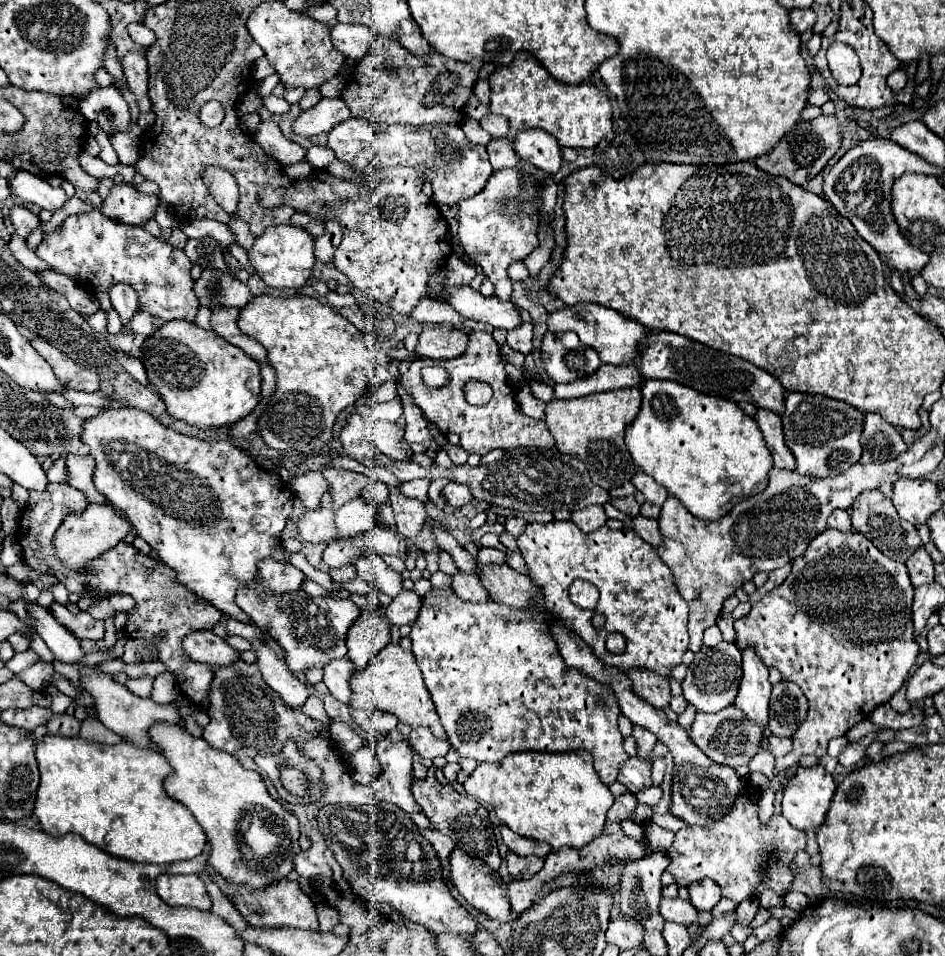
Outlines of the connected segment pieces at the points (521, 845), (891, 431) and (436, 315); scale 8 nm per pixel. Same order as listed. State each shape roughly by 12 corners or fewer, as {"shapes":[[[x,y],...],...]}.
{"shapes":[[[500,825],[502,841],[518,855],[546,857],[552,847]],[[880,413],[864,415],[860,463],[884,463],[906,449]],[[424,297],[408,317],[418,323],[450,323],[468,335],[492,333],[491,325],[464,319],[450,305]]]}

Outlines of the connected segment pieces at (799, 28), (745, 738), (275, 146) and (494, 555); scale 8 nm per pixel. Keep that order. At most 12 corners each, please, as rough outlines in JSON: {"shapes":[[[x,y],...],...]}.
{"shapes":[[[812,9],[790,11],[796,33],[810,31],[816,21]],[[734,705],[698,711],[690,739],[714,763],[746,765],[762,729]],[[262,121],[256,141],[282,165],[304,159],[274,121]],[[482,547],[478,553],[480,565],[504,565],[502,551]]]}

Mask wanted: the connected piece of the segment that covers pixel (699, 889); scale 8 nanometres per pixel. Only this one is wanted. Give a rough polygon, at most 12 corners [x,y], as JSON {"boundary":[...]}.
{"boundary":[[710,879],[696,881],[690,903],[698,911],[712,911],[722,897]]}

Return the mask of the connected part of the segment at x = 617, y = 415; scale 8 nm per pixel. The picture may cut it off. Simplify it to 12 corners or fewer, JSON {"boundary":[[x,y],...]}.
{"boundary":[[636,387],[552,399],[544,421],[558,451],[608,491],[636,465],[624,427]]}

